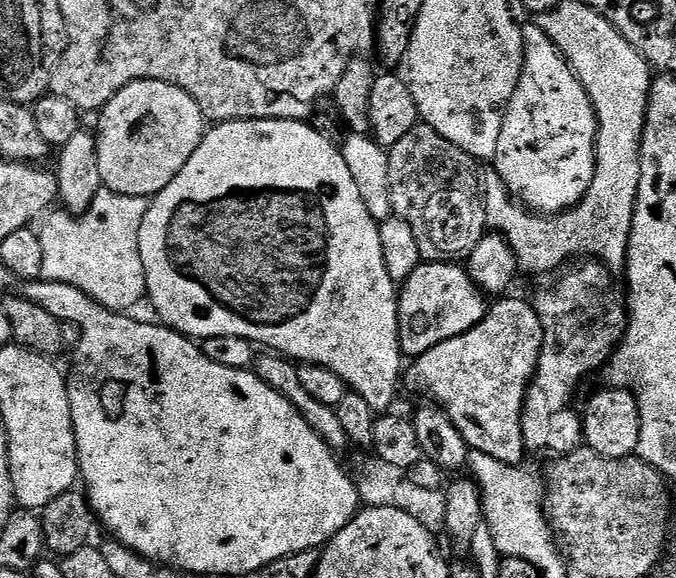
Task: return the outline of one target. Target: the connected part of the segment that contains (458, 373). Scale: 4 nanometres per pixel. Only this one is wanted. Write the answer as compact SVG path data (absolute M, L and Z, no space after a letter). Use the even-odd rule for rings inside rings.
M504 296L495 301L498 303L487 309L482 322L476 324L466 334L439 343L438 346L434 346L433 350L428 350L421 357L424 364L428 364L428 372L424 372L424 376L432 376L432 389L428 394L433 399L442 396L444 392L450 394L452 384L454 386L456 384L460 384L460 386L468 384L468 388L464 388L464 392L468 392L468 400L472 400L472 404L476 404L476 400L480 400L480 408L472 408L472 404L445 404L442 406L445 414L454 422L454 426L458 426L458 432L462 434L469 449L502 464L520 466L525 461L523 460L524 454L527 455L528 452L522 420L526 389L530 383L530 372L524 368L529 367L531 369L537 363L544 328L540 324L535 307L529 301L527 304L520 298L508 297ZM472 368L486 368L486 374L480 374L480 376L488 378L488 388L484 388L484 392L480 392L480 396L476 396L476 392L472 392L472 376L474 378L478 376L478 374L472 374Z

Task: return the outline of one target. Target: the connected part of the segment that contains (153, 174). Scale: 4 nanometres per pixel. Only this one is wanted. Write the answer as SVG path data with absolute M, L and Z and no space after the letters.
M134 80L121 89L99 113L100 125L94 129L98 170L103 187L123 196L155 198L186 166L206 135L206 117L199 102L173 84L156 80Z

